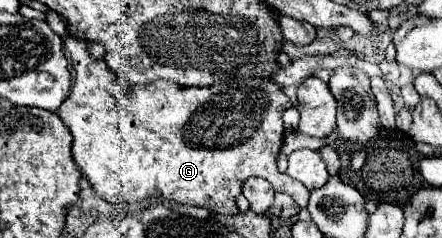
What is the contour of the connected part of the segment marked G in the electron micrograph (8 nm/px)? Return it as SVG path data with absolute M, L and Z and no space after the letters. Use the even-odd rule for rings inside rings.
M68 36L66 50L72 54L76 78L66 102L62 102L58 116L74 136L72 156L84 178L88 178L94 192L108 204L142 204L154 196L172 200L176 204L200 206L222 216L238 214L236 198L250 176L272 178L278 192L290 194L299 208L306 208L310 190L300 182L284 176L276 168L276 158L284 138L282 112L292 104L278 84L264 78L218 82L206 88L180 88L174 82L156 80L148 86L128 86L118 78L104 60L94 60L88 54L86 42Z

